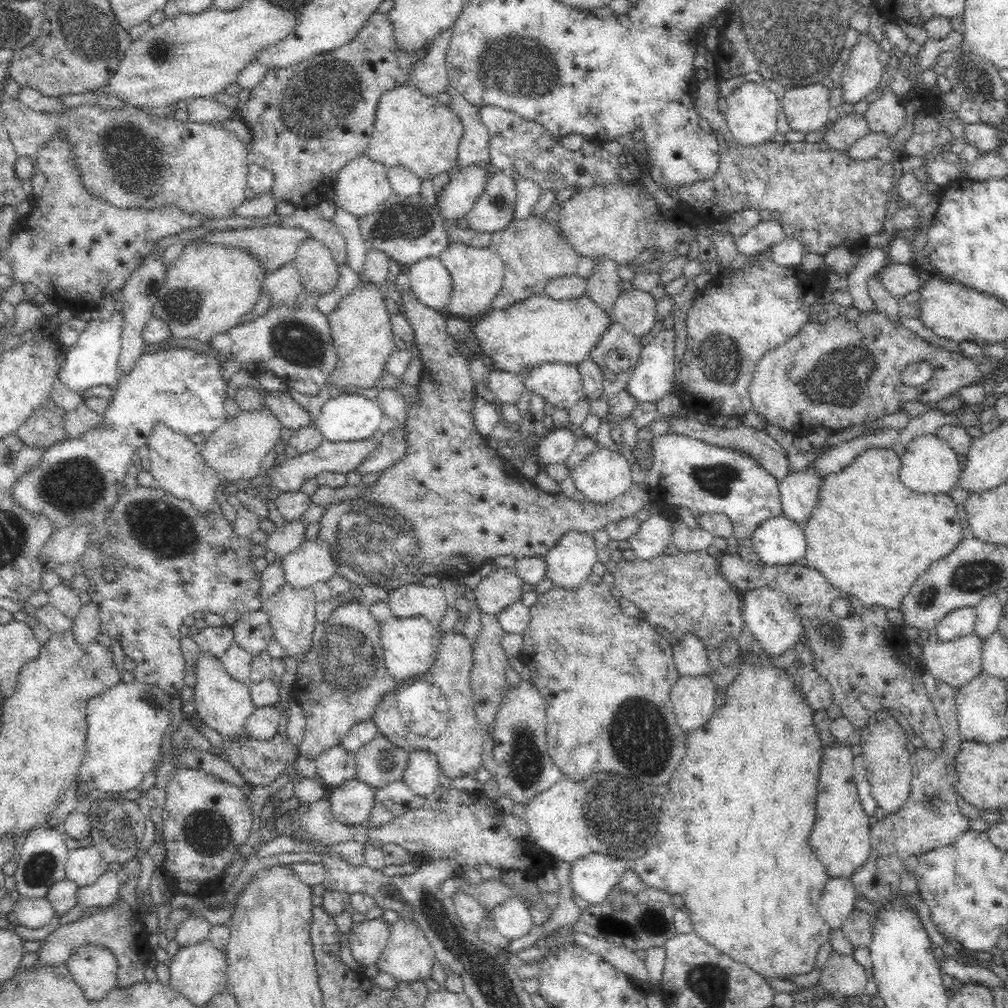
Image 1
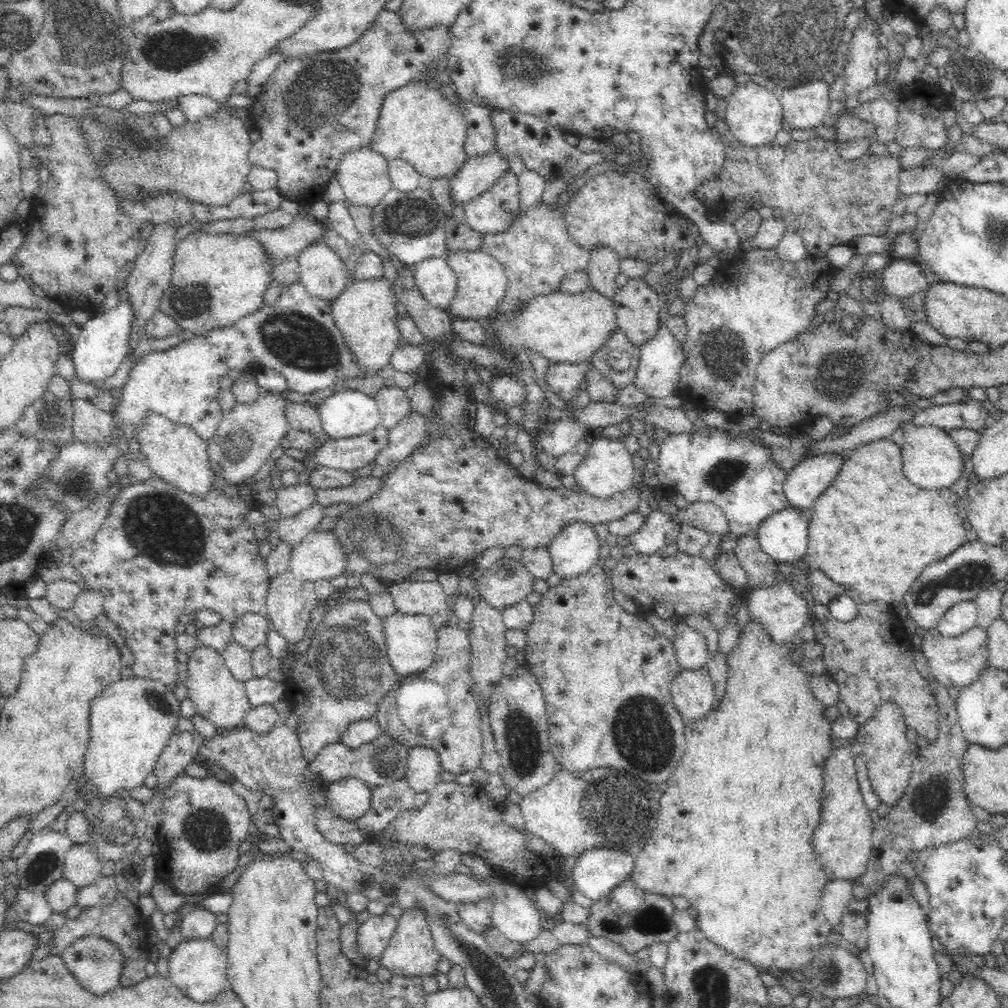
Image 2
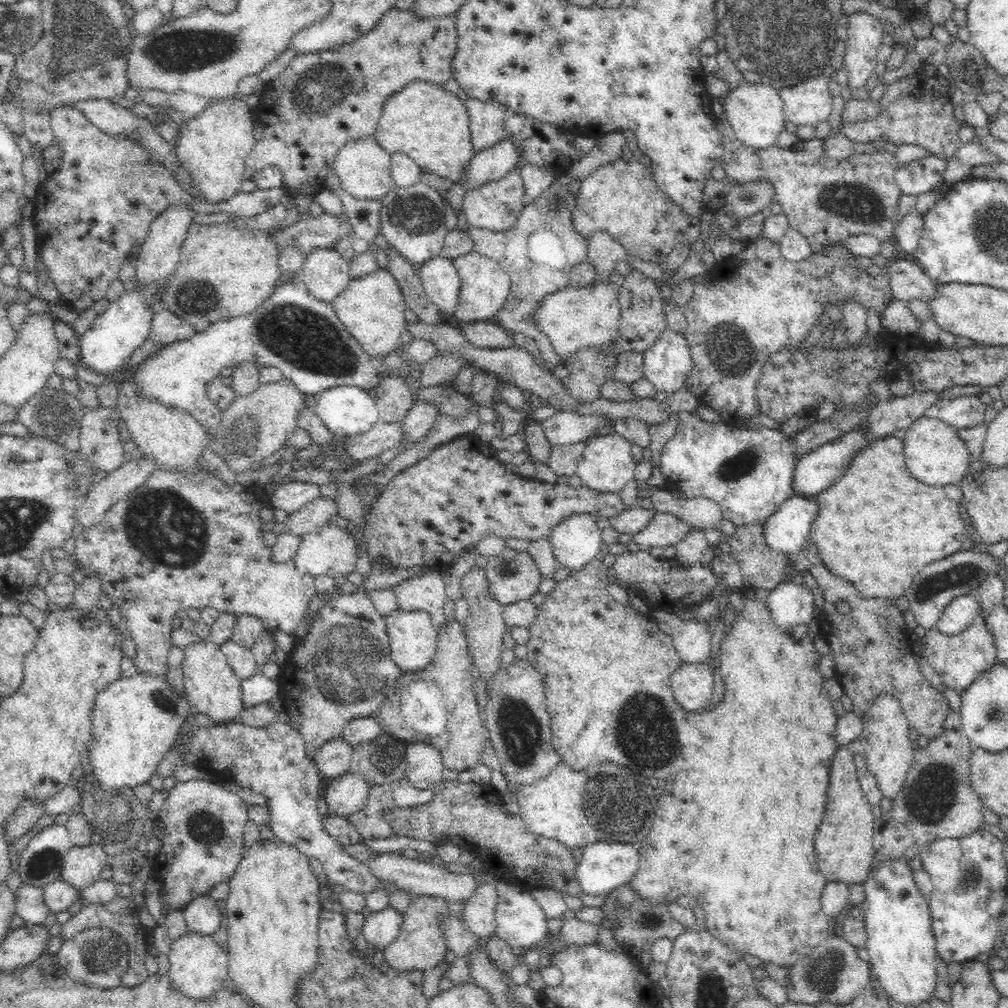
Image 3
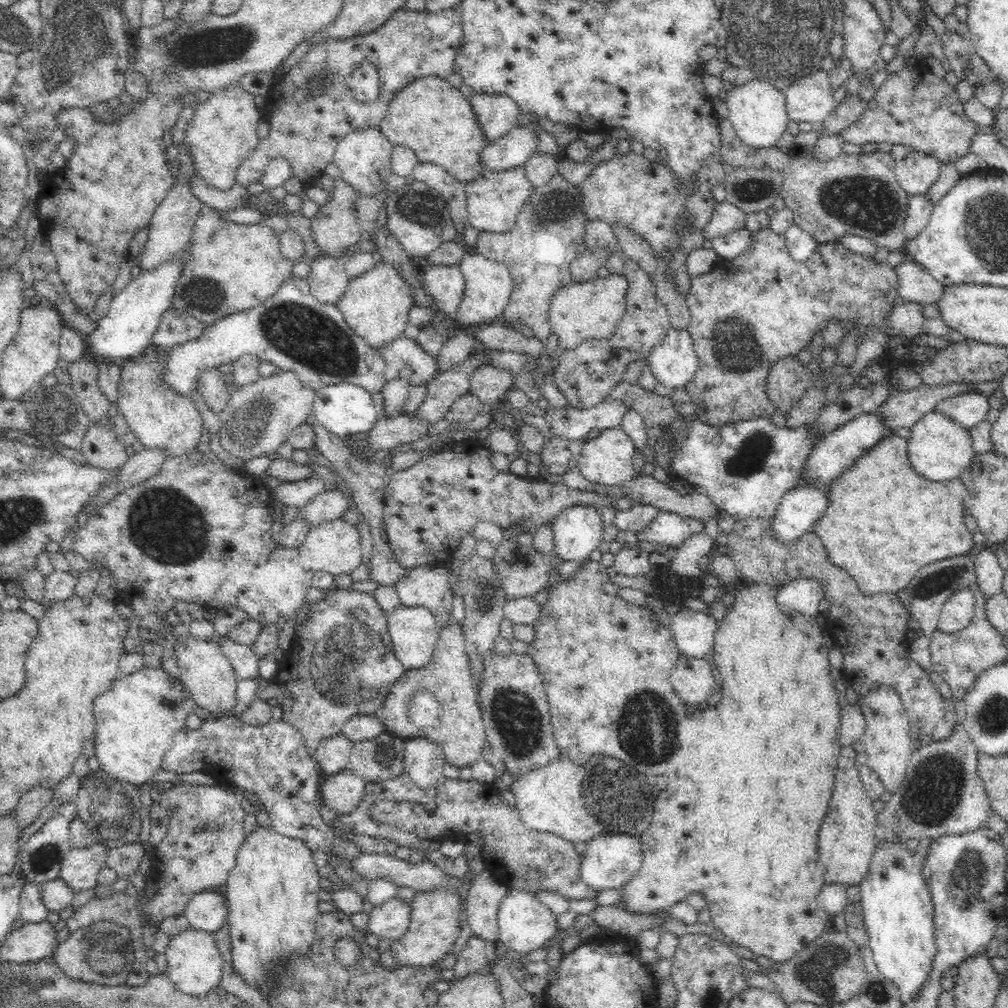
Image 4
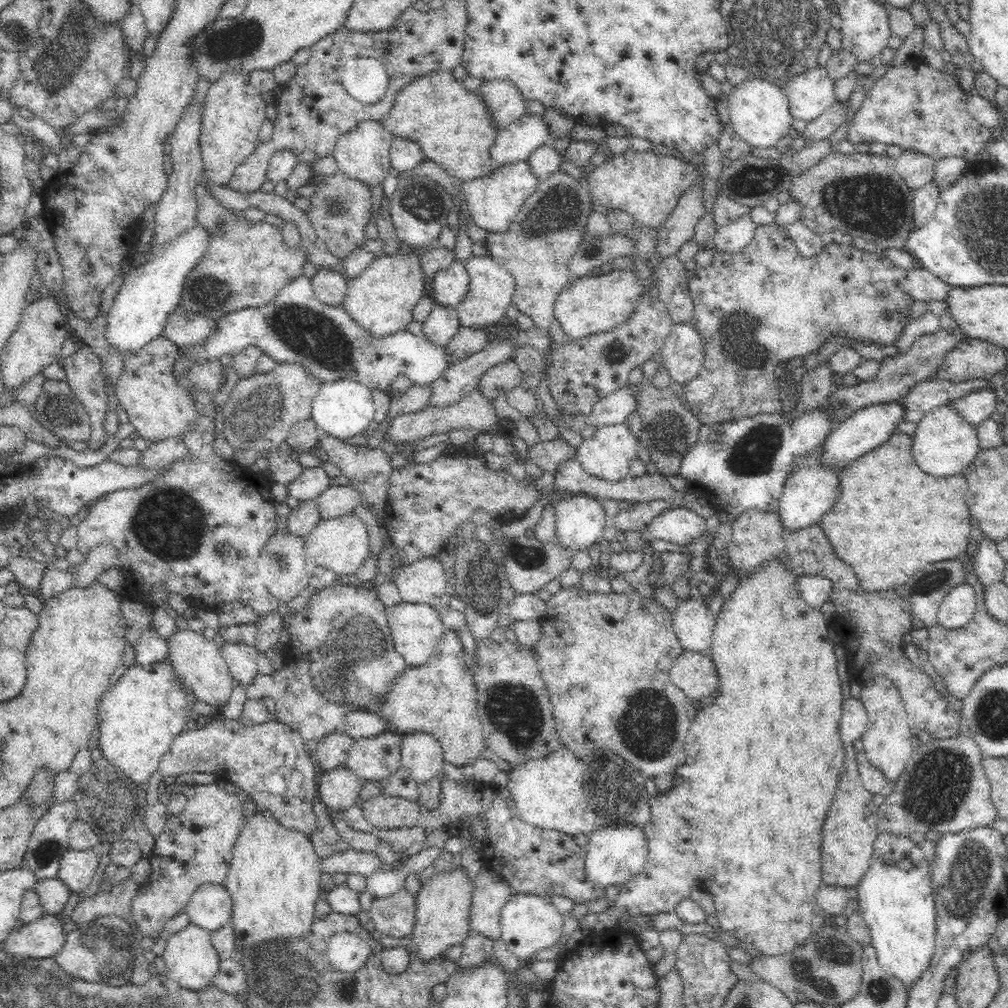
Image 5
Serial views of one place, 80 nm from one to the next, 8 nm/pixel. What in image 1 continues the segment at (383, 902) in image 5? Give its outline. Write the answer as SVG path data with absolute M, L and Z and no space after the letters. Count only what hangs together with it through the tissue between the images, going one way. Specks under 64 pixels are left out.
M381 917L351 926L349 948L362 969L380 958L390 937L390 927Z

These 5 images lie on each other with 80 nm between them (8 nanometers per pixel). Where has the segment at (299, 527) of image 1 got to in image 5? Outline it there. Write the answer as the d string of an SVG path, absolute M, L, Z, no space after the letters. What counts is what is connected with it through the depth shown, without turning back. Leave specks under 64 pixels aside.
M330 485L316 498L319 518L338 518L352 512L353 508L361 505L361 494L353 486Z

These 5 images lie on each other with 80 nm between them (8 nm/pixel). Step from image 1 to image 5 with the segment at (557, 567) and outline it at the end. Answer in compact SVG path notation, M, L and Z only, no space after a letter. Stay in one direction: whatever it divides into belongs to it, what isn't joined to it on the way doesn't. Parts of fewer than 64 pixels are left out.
M571 494L554 507L555 538L562 547L575 554L602 539L607 524L601 500L587 494Z

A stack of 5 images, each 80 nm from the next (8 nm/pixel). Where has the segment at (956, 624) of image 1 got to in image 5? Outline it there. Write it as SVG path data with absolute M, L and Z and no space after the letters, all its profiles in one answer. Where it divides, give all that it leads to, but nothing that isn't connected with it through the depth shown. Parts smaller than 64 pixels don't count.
M958 584L940 603L937 623L948 630L962 628L974 618L977 602L971 584Z

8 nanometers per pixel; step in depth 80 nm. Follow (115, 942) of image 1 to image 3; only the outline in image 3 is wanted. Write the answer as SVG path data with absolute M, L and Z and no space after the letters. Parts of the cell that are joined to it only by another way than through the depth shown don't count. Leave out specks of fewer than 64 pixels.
M117 895L110 903L107 904L88 904L83 905L80 911L62 925L61 935L64 941L71 940L86 930L86 928L92 928L92 926L100 926L110 928L114 933L119 934L120 938L126 942L129 948L129 965L127 971L121 980L121 985L126 987L133 987L137 984L142 984L143 980L146 980L149 975L146 971L146 965L144 961L149 955L148 952L148 940L149 940L149 929L140 923L140 918L138 916L138 909L136 904L132 900L126 900L120 895Z

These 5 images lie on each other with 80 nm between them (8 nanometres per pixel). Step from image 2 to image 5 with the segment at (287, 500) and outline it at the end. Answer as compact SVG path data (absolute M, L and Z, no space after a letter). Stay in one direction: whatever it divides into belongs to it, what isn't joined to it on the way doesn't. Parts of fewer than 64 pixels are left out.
M304 468L301 474L287 484L287 494L297 498L299 502L316 498L323 490L330 486L331 476L327 471L318 468Z

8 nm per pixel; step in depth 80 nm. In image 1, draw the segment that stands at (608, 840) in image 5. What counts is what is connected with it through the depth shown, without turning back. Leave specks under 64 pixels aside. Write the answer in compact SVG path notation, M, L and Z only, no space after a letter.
M592 852L572 863L572 891L592 905L601 904L607 900L628 868L632 868L632 862L626 858Z

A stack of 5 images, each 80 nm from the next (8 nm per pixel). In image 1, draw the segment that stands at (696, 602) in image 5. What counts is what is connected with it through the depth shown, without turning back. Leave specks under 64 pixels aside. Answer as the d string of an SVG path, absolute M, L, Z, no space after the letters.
M686 632L673 645L673 659L678 677L698 677L707 675L709 670L708 654L702 641Z

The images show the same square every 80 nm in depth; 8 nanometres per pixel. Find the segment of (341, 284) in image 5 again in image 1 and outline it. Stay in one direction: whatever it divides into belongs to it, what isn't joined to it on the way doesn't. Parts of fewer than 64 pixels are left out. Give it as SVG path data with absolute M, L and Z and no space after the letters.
M308 237L298 245L294 268L298 269L305 289L316 295L327 294L334 290L339 277L338 264L333 261L332 253L319 240Z

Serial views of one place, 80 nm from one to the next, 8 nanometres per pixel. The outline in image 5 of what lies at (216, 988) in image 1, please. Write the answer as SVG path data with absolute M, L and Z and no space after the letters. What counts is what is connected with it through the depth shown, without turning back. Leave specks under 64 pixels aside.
M190 924L179 930L177 934L165 936L166 950L163 953L165 962L165 975L175 980L180 988L188 990L204 990L213 984L214 976L218 972L220 962L217 951L211 944L211 931Z

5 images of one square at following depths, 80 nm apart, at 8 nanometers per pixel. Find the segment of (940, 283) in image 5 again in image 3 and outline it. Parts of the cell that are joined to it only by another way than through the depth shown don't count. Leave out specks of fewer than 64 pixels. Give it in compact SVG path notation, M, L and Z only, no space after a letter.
M912 257L904 260L893 259L887 267L887 275L890 277L889 285L894 298L906 302L916 299L928 303L938 294L938 284Z

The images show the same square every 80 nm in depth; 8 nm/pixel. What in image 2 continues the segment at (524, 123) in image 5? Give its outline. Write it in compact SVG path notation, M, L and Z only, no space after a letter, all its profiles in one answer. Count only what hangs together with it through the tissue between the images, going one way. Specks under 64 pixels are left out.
M494 148L484 156L472 156L449 179L454 205L466 205L490 188L506 171L509 159Z

